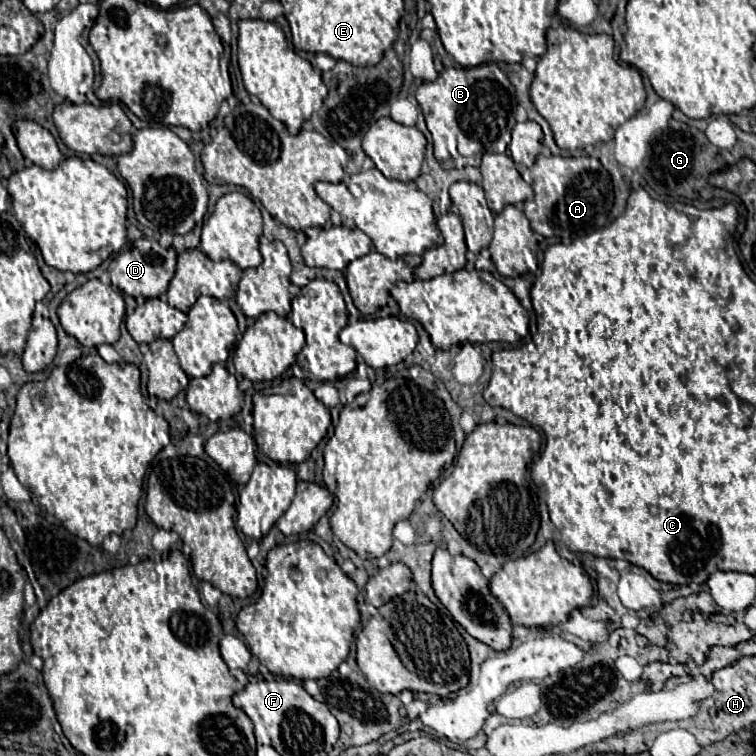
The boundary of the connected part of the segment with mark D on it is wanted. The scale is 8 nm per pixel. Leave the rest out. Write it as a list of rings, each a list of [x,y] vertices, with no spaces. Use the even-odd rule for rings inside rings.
[[[139,239],[127,249],[123,249],[109,265],[111,284],[125,295],[131,297],[161,297],[167,293],[169,281],[175,275],[177,265],[177,251],[173,247],[161,247],[155,239]]]

